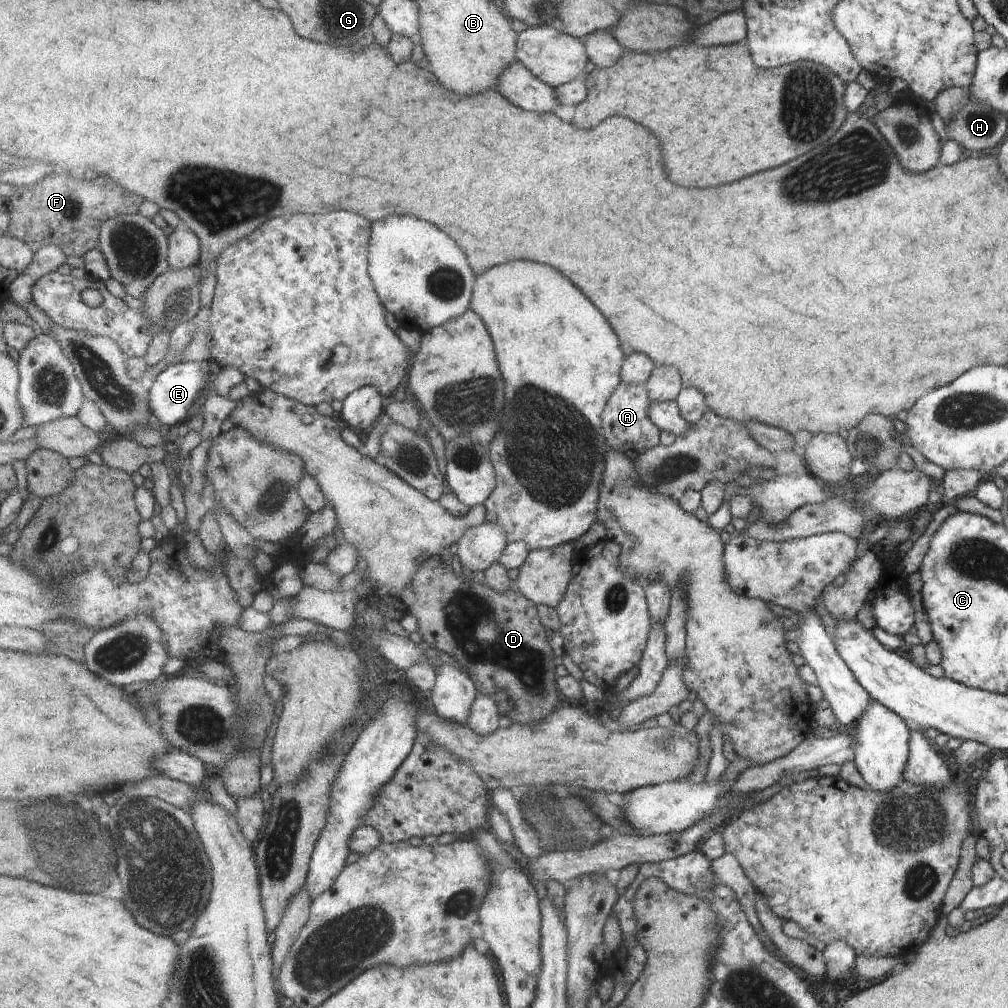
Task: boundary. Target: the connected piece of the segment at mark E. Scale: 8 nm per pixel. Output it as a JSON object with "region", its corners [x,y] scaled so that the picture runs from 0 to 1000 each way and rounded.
{"region":[[[185,358],[162,366],[160,370],[148,380],[150,389],[150,405],[153,413],[161,420],[161,424],[178,422],[188,416],[192,407],[201,400],[205,385],[211,378],[209,375],[207,358]]]}

